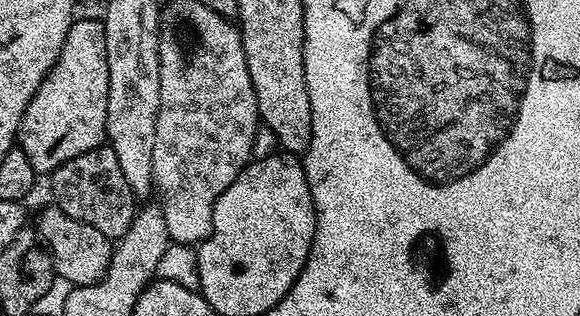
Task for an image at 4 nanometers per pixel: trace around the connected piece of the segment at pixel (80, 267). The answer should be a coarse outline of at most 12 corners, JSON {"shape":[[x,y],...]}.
{"shape":[[43,210],[35,228],[56,276],[75,287],[105,276],[115,245],[103,231]]}

